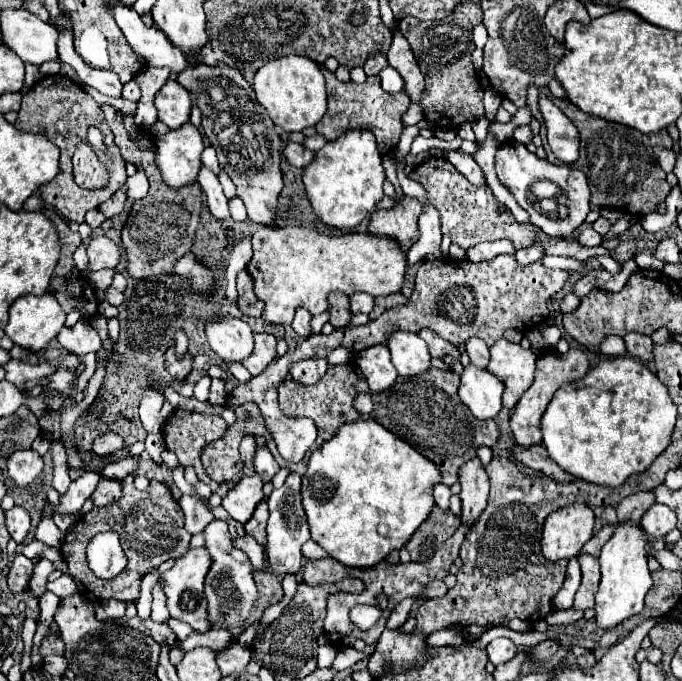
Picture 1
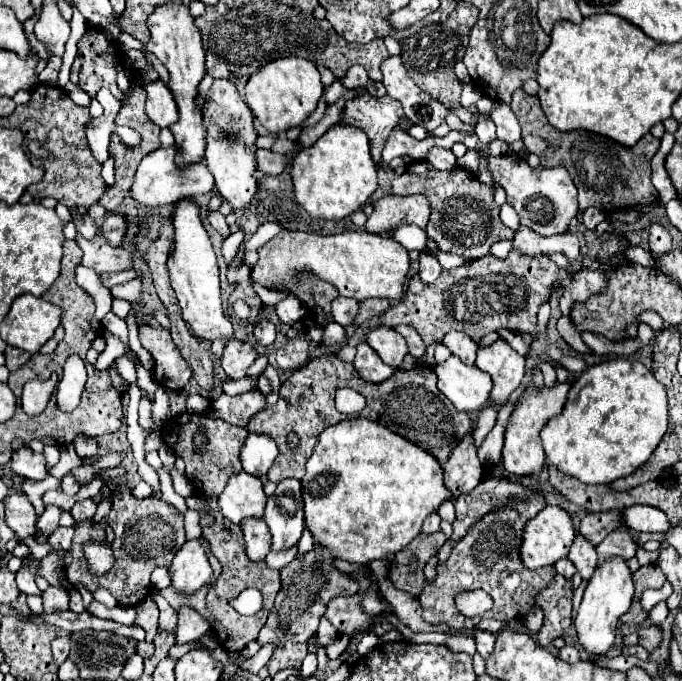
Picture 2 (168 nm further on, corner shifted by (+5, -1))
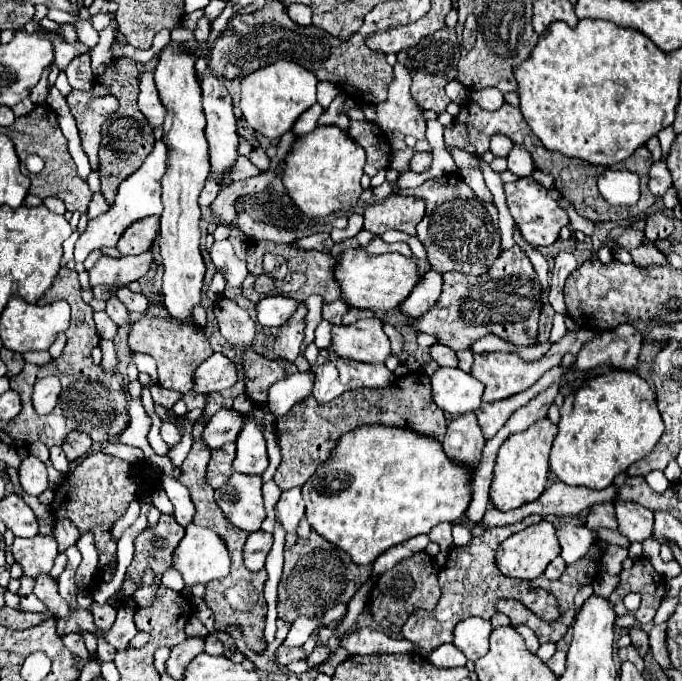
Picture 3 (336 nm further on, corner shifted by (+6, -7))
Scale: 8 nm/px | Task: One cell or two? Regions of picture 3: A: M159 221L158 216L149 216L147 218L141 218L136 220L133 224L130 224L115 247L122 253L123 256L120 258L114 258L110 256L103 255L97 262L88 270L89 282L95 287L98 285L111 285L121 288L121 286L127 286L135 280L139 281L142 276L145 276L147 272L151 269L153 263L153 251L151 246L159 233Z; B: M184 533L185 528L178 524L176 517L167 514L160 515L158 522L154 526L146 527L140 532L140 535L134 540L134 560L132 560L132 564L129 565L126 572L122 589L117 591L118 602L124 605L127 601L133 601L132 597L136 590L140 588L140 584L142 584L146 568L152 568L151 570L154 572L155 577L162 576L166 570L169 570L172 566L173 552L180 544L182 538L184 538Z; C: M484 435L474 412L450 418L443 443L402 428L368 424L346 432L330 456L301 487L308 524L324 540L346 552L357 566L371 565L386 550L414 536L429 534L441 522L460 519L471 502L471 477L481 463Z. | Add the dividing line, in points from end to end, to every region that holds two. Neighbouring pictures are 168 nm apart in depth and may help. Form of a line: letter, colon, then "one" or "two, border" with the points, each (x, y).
A: two, border (150, 250), (136, 254), (123, 255)
B: one
C: two, border (441, 443), (440, 445), (445, 455), (471, 476)

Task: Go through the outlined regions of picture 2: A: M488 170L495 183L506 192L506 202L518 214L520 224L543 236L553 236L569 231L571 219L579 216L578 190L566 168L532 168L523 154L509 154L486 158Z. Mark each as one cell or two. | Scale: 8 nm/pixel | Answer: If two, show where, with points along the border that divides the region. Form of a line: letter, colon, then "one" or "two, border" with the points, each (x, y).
A: one

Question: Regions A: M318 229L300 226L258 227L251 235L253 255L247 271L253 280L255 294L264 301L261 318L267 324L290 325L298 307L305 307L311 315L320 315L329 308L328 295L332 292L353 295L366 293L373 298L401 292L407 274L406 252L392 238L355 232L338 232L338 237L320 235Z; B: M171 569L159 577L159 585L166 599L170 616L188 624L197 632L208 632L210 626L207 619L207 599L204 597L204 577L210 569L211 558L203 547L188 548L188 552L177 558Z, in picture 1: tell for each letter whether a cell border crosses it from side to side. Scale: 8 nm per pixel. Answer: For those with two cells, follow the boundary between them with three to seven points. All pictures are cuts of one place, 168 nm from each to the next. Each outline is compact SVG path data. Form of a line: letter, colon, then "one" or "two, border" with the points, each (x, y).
A: one
B: one

